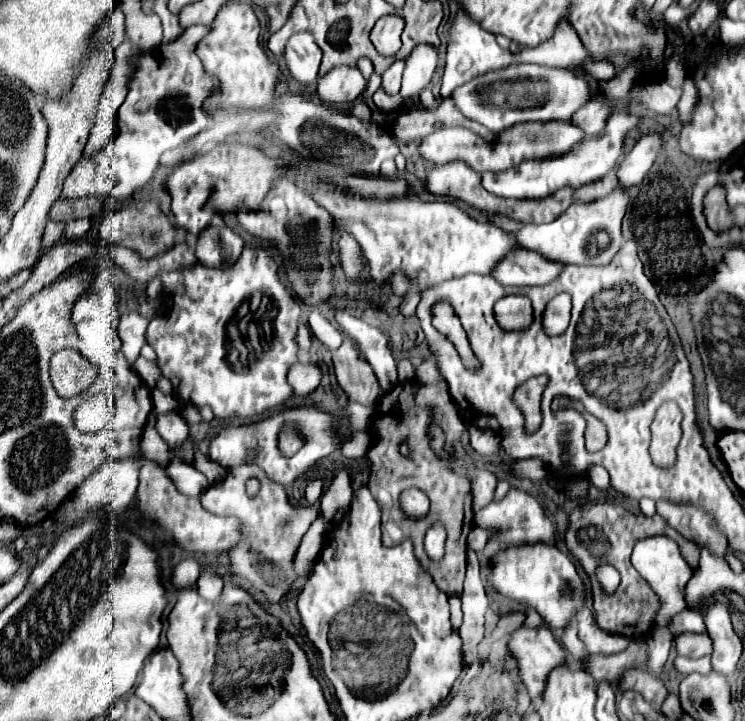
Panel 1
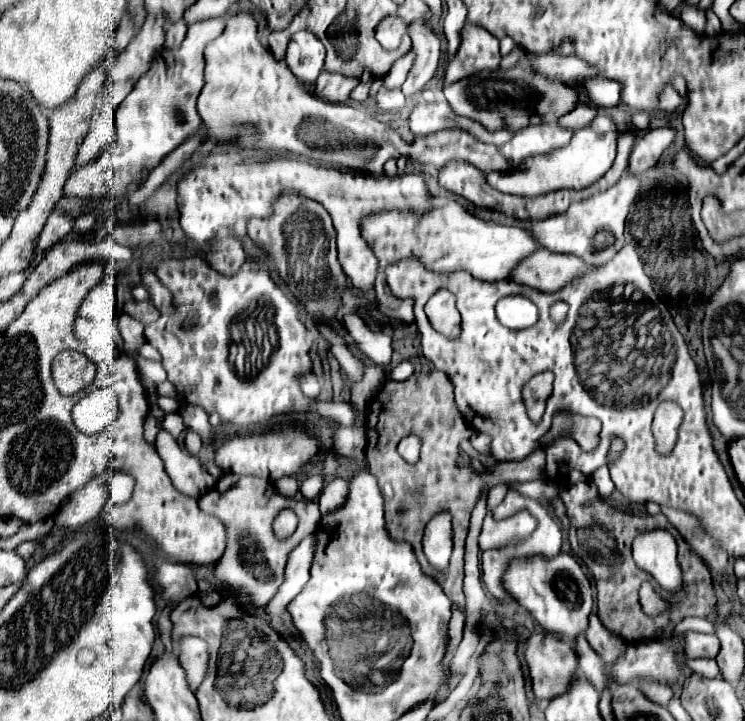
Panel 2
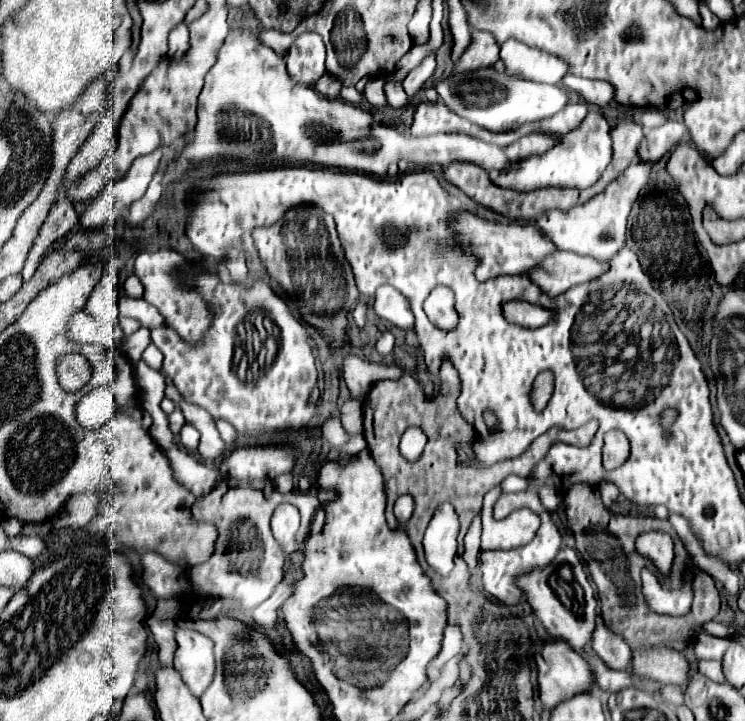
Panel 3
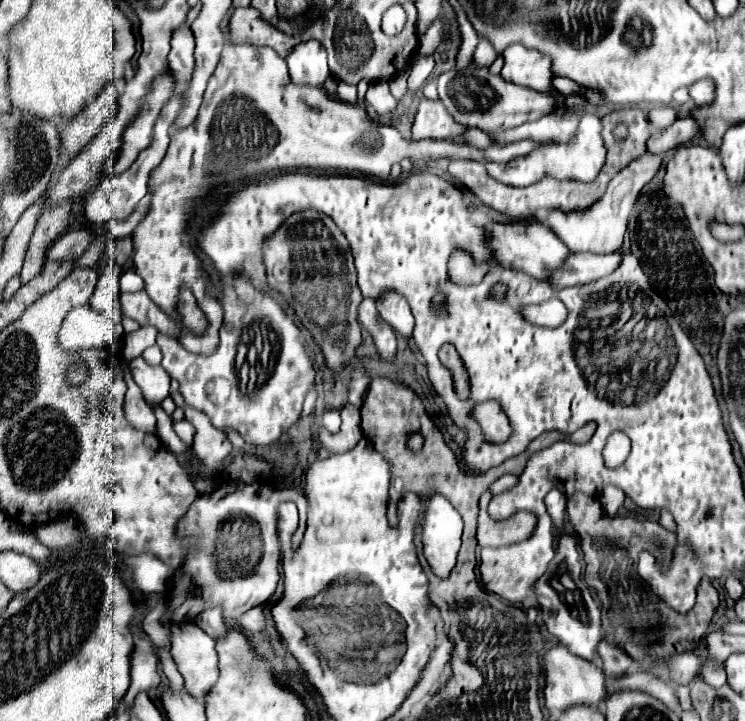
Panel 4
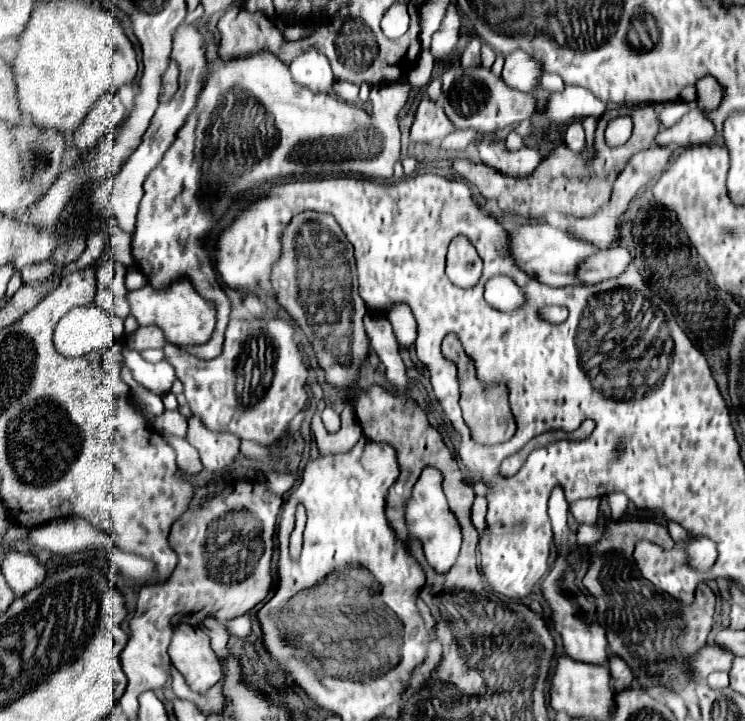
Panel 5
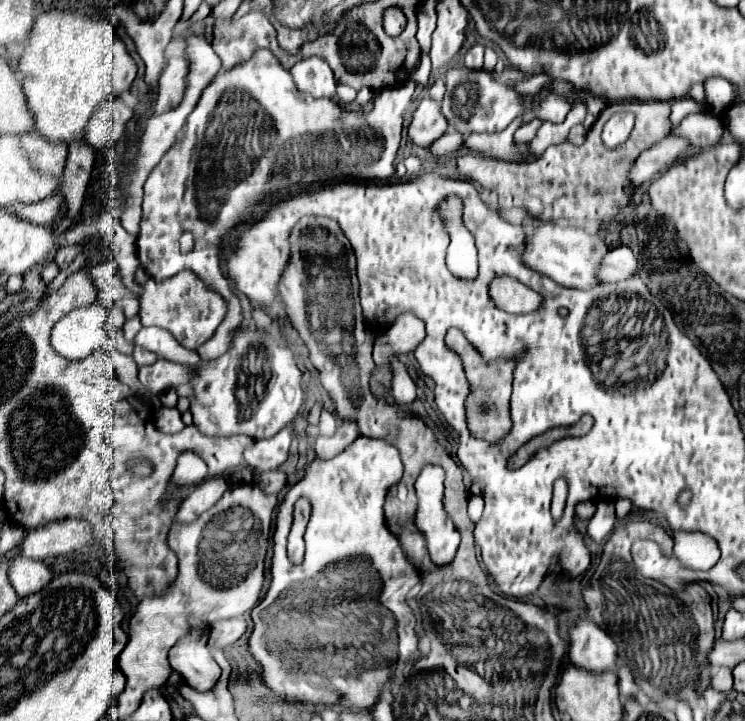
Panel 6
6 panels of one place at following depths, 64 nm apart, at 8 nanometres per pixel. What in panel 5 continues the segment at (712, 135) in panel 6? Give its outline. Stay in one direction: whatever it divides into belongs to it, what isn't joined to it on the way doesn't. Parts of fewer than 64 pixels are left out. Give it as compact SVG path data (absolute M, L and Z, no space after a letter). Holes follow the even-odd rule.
M692 104L690 112L682 116L678 124L672 128L664 128L658 136L656 142L662 146L698 146L698 144L710 144L712 138L716 136L716 128L712 120L706 118L706 114Z

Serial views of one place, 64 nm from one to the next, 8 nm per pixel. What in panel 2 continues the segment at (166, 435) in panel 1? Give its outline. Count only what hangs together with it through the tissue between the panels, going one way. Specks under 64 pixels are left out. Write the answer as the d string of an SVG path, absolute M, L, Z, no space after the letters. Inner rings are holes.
M170 412L170 414L166 414L166 418L164 418L164 428L166 428L174 438L178 438L178 436L186 430L180 412Z

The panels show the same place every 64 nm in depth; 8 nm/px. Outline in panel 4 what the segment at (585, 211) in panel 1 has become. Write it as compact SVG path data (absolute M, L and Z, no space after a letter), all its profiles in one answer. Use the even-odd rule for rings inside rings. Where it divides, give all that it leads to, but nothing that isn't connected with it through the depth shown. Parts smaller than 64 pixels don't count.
M652 152L634 158L626 168L622 168L622 172L618 172L612 178L606 194L592 208L588 208L586 212L570 212L570 214L554 210L548 218L548 226L566 242L566 246L572 252L592 252L592 254L616 252L622 246L628 216L634 208L638 194L658 174L662 160L664 160L662 154L652 154Z

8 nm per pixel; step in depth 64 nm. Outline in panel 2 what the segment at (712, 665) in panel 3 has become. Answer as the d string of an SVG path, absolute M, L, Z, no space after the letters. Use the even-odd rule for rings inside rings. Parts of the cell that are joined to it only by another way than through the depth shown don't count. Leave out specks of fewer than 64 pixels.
M690 660L688 666L706 678L720 678L720 668L716 660Z

